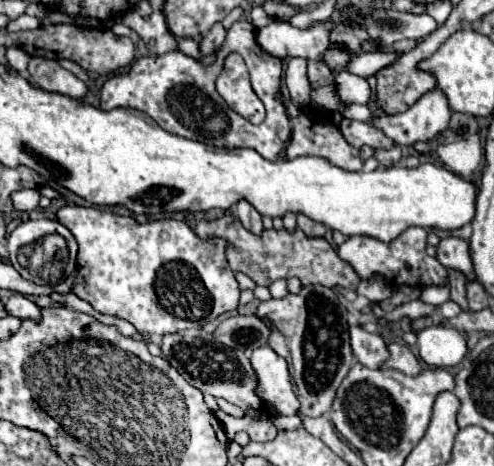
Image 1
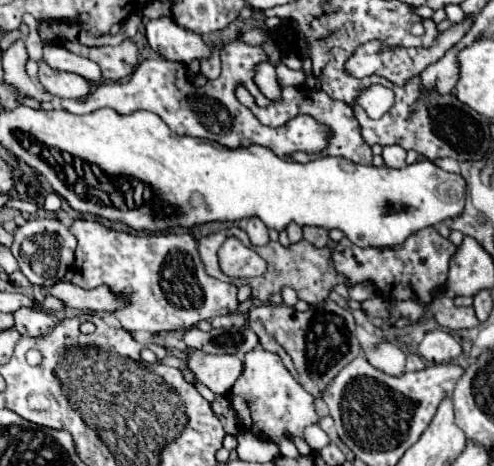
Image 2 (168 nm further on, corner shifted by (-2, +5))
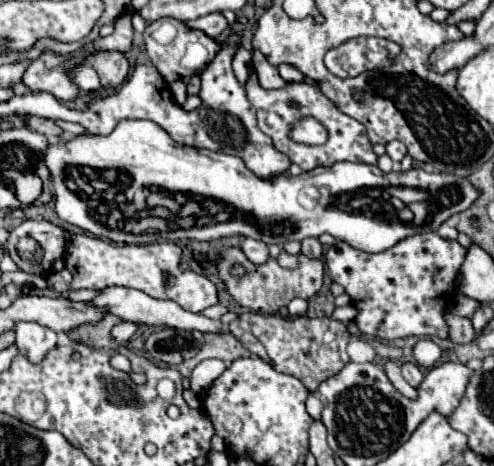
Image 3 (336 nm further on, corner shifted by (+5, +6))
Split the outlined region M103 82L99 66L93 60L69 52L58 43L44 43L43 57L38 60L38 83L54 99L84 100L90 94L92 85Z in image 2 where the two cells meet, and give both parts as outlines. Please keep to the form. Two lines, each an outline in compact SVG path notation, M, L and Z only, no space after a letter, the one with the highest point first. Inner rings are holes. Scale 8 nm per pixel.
M44 43L42 59L54 68L83 76L91 85L103 82L99 66L93 60L69 52L58 43Z
M43 59L38 60L38 83L57 100L84 100L92 90L91 83L83 76L54 70Z

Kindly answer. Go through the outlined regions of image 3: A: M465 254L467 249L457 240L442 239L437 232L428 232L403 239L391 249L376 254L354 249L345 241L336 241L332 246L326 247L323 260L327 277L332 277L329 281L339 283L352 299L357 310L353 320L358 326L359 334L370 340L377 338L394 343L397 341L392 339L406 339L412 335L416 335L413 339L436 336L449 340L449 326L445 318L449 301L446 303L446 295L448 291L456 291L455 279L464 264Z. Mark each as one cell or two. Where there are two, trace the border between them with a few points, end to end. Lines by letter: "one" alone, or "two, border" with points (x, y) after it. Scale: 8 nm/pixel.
A: one

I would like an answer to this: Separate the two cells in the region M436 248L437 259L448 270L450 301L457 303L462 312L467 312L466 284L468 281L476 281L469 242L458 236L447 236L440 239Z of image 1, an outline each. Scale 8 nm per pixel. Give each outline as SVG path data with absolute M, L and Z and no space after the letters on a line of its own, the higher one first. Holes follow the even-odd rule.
M447 236L440 239L436 248L437 259L447 270L454 269L454 271L459 271L465 275L466 280L476 281L468 241L458 238L458 236Z
M448 269L448 288L450 290L450 301L453 301L461 307L462 312L469 310L468 299L466 297L466 280L465 275L454 269Z

